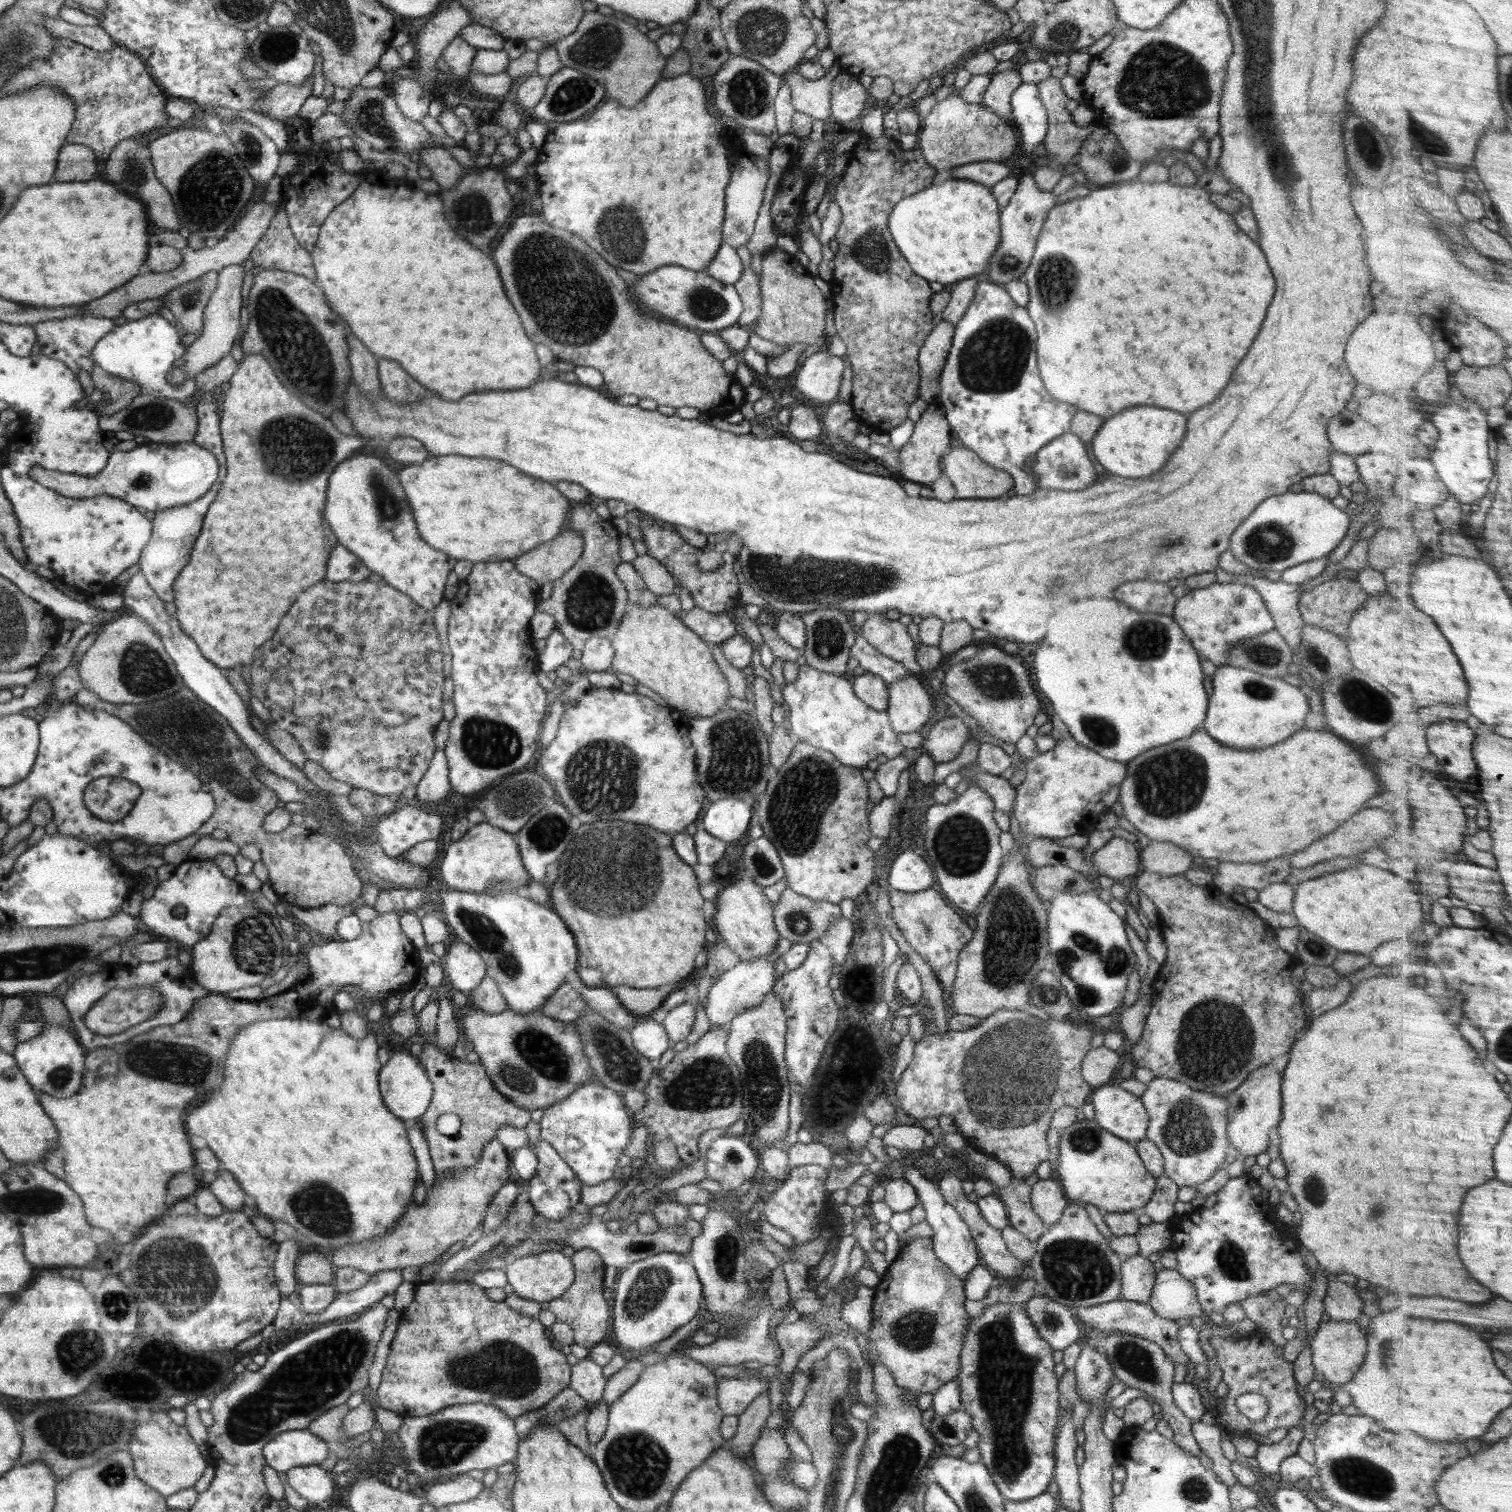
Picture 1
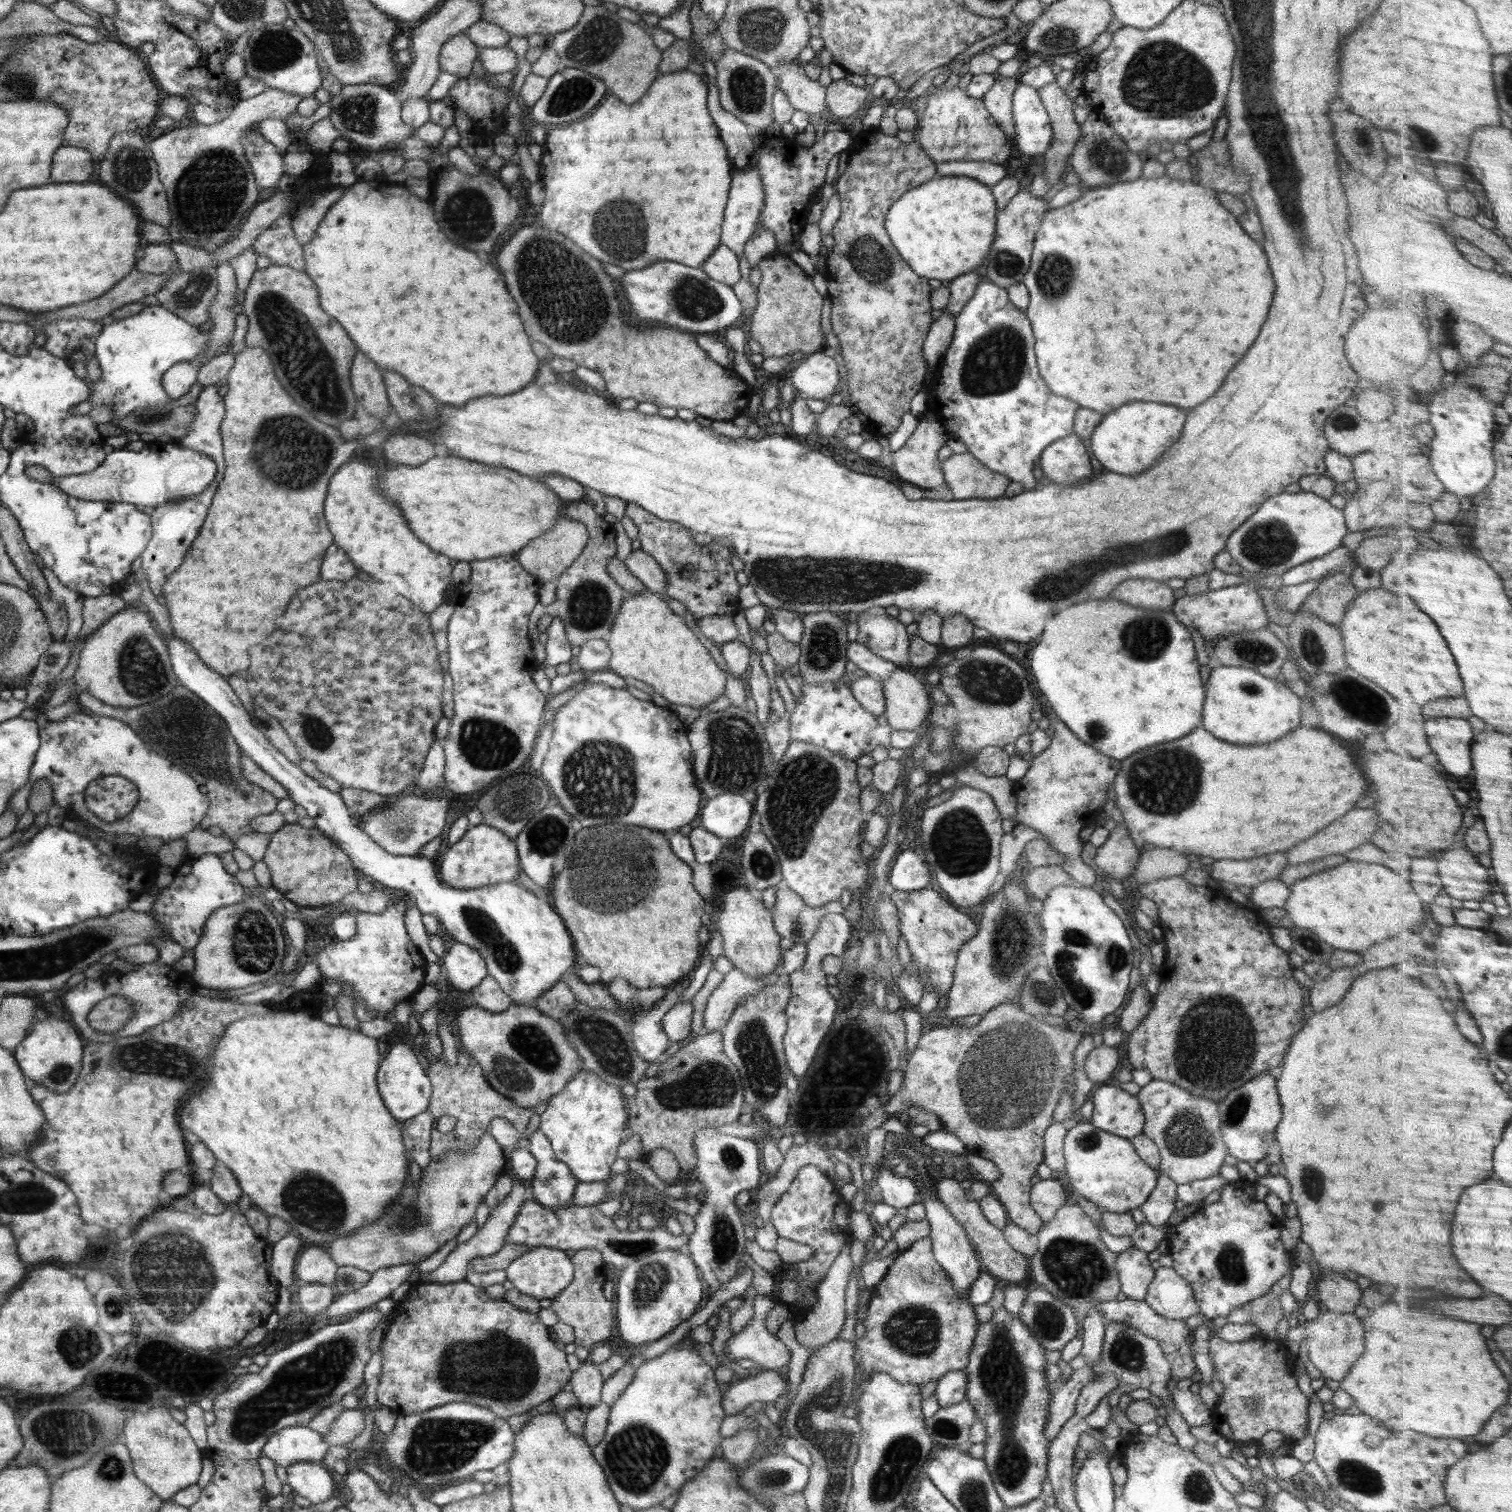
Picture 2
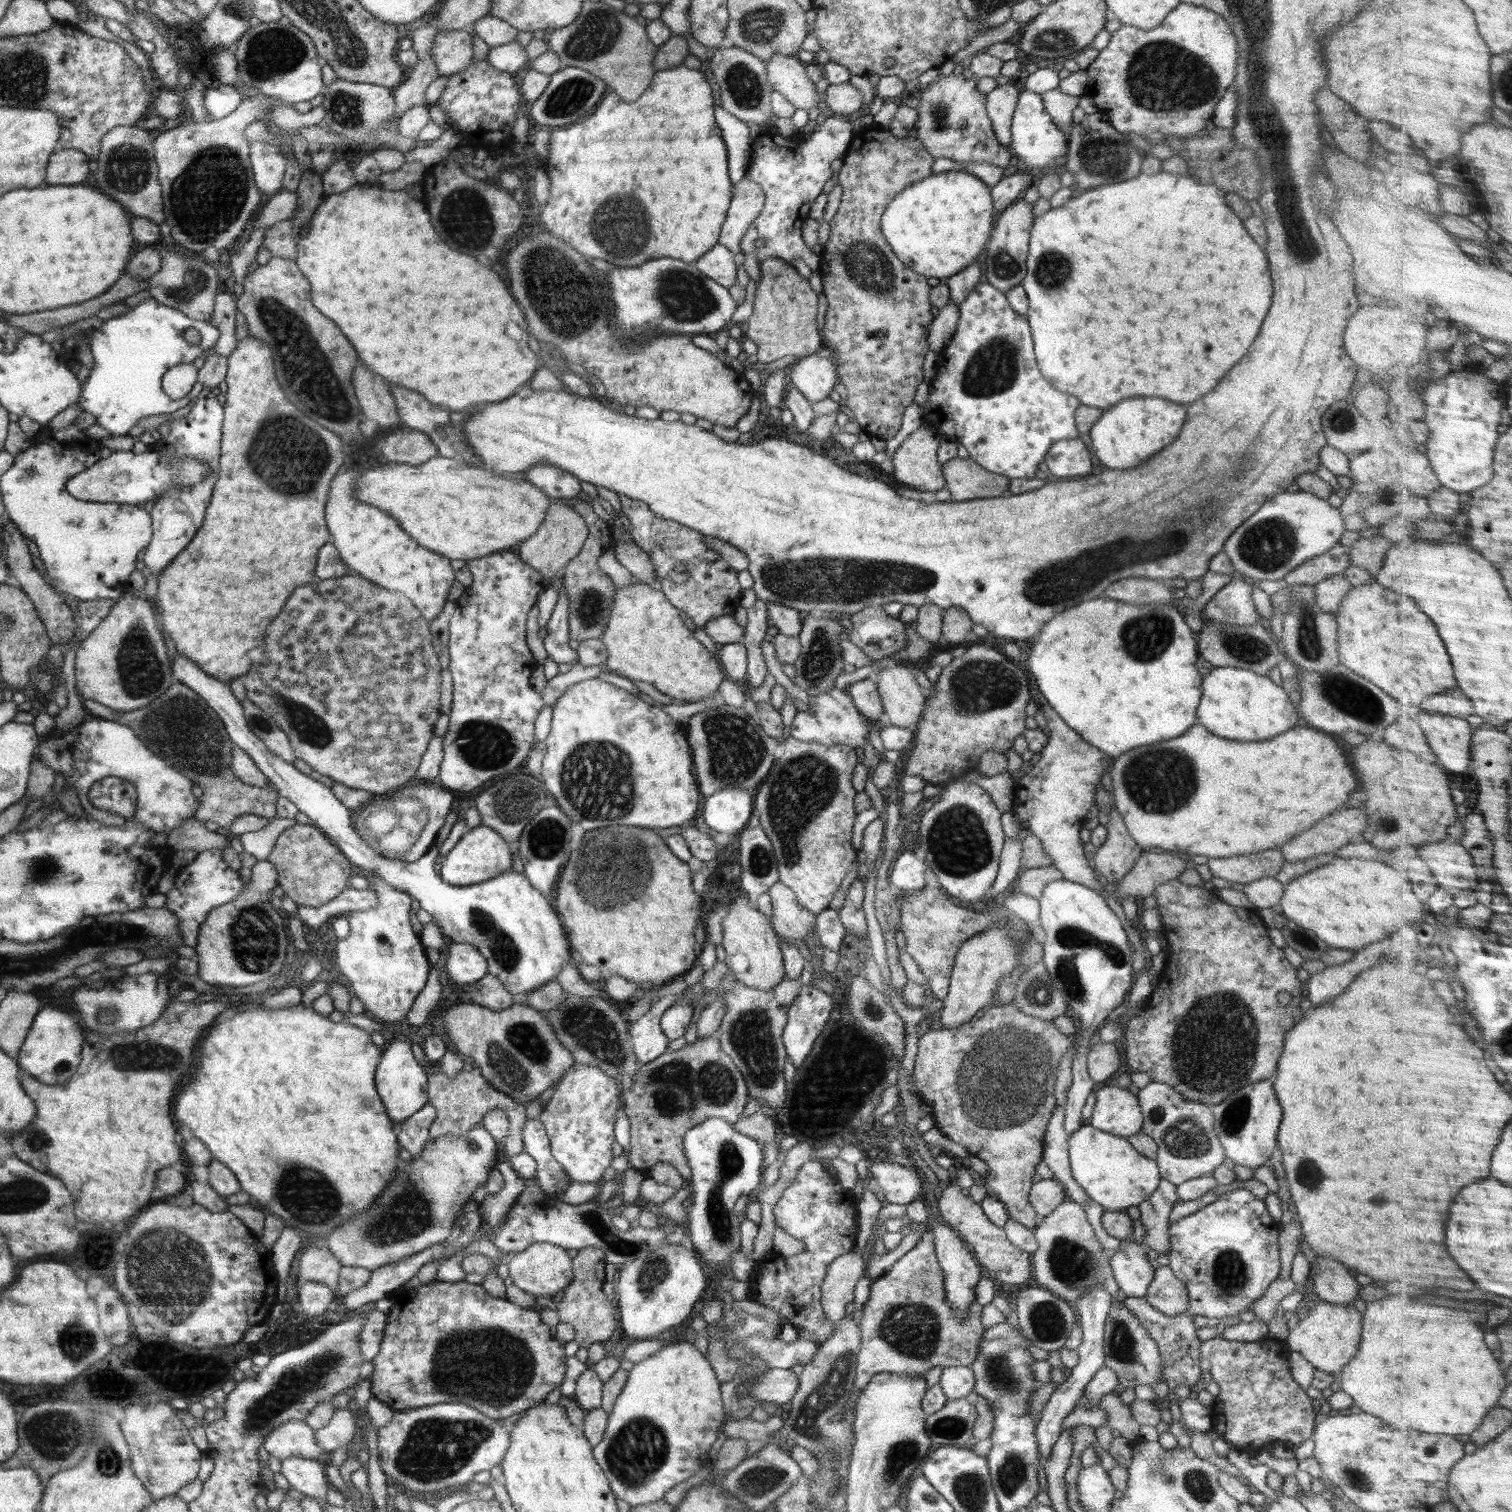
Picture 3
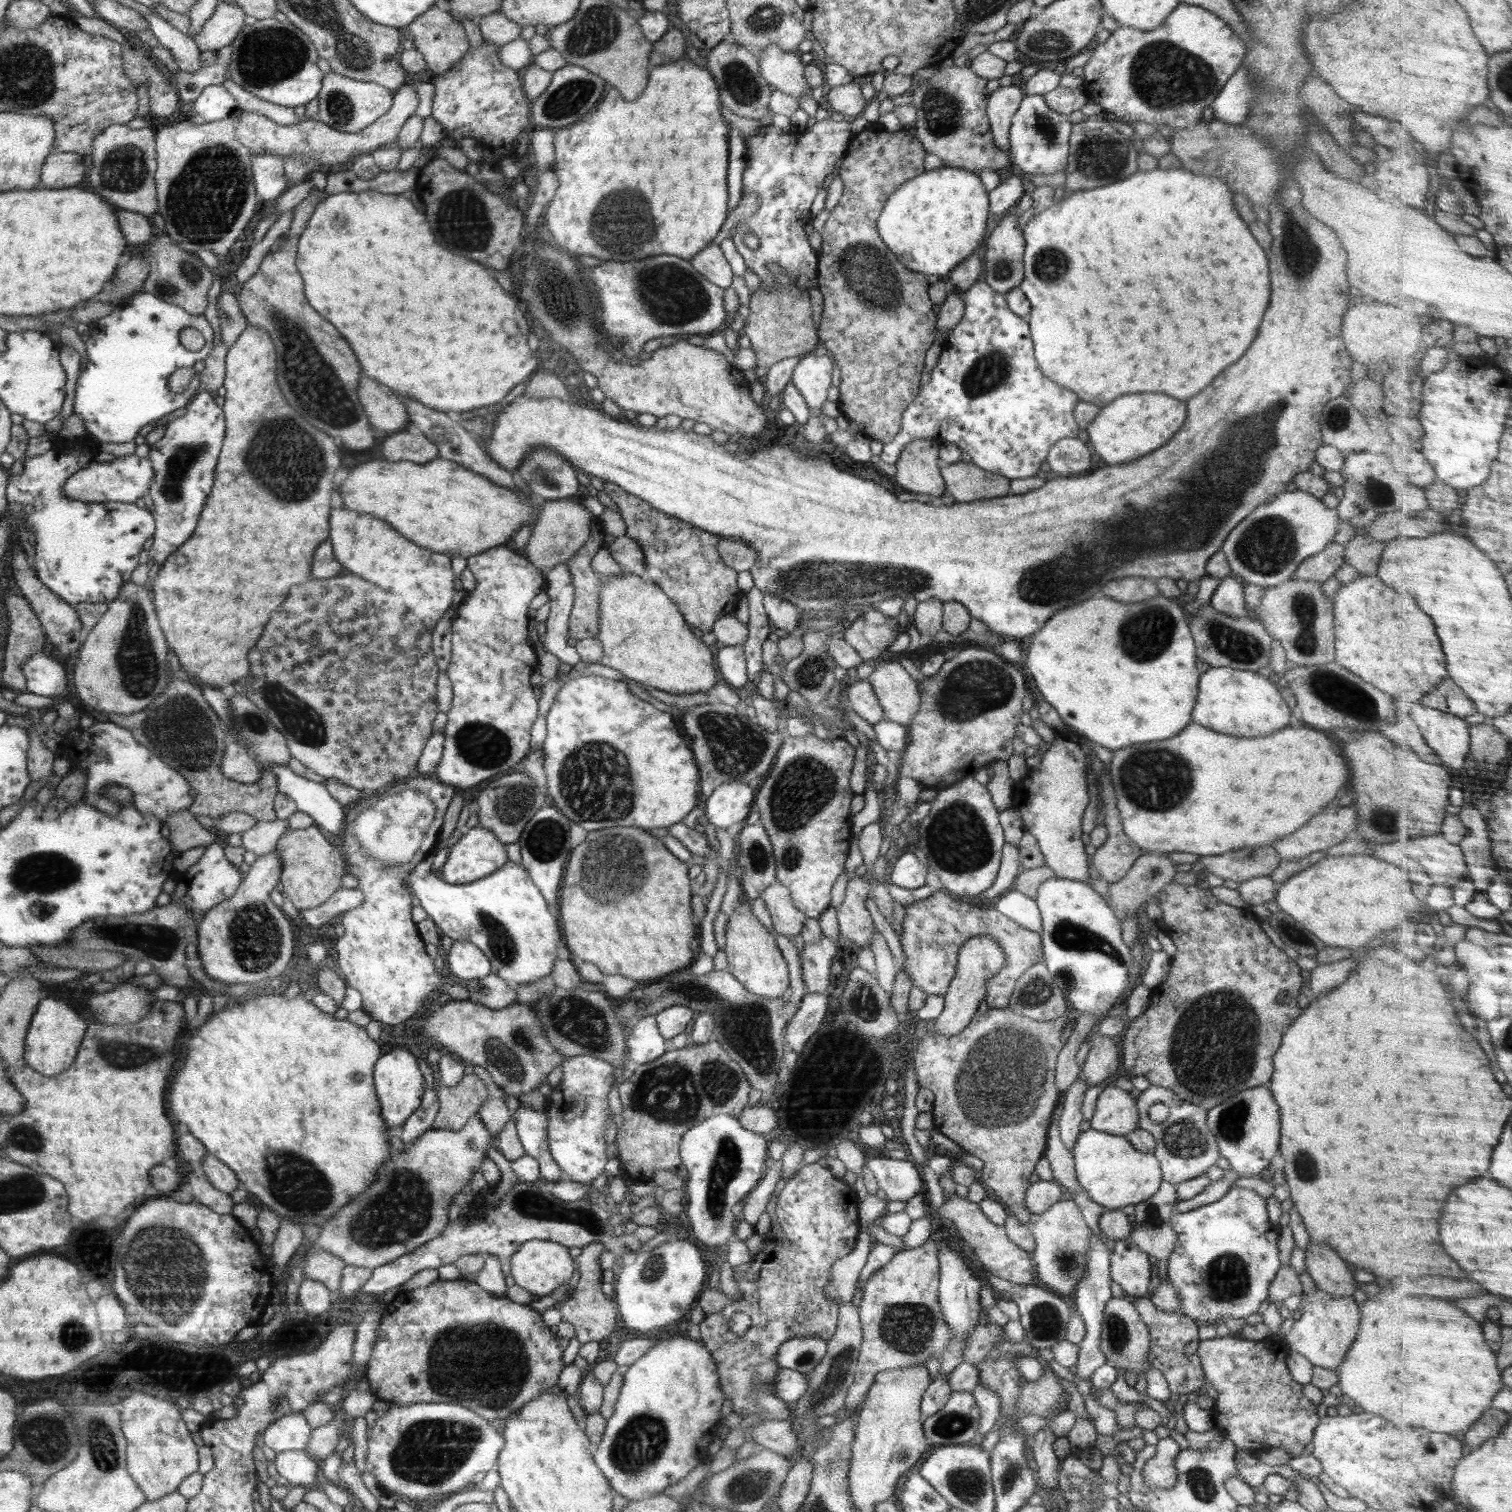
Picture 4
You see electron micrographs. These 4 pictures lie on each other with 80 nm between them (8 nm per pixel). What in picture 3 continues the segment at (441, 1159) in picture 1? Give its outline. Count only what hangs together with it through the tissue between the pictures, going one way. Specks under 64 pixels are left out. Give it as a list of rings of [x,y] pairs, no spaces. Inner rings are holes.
[[[436,1067],[427,1075],[427,1093],[429,1103],[436,1109],[435,1119],[429,1128],[429,1138],[438,1138],[443,1134],[461,1136],[466,1134],[475,1124],[481,1124],[493,1108],[501,1108],[509,1118],[509,1129],[504,1142],[504,1152],[512,1158],[525,1151],[523,1143],[523,1128],[526,1122],[526,1107],[521,1102],[514,1100],[496,1090],[482,1075],[477,1067],[472,1070],[462,1070],[449,1077],[445,1072]]]

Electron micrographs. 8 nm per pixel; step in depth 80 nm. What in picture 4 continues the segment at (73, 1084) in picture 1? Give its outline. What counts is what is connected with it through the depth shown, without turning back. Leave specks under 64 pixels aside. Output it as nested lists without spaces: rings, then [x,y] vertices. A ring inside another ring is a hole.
[[[54,994],[49,995],[43,995],[30,1021],[25,1038],[24,1061],[44,1076],[58,1076],[74,1063],[90,1021],[74,1009],[70,1002],[58,999]]]

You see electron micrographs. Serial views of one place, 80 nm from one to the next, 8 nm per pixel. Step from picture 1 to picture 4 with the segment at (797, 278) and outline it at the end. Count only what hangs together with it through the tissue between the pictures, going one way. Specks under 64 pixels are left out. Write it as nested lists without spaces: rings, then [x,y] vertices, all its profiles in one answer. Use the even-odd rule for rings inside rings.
[[[768,265],[767,269],[773,272],[777,285],[771,291],[760,287],[758,291],[751,293],[750,313],[745,319],[746,325],[741,334],[751,340],[751,349],[757,358],[756,365],[769,368],[784,358],[813,354],[820,345],[820,340],[812,323],[812,302],[808,295],[808,287],[805,289],[798,287],[796,281],[793,281],[778,265]]]

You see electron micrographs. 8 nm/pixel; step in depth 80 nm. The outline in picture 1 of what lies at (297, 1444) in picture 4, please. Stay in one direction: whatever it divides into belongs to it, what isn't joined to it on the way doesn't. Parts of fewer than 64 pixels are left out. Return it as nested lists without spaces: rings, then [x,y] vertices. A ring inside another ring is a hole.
[[[307,1429],[279,1433],[262,1449],[266,1465],[278,1473],[300,1466],[320,1465],[329,1450],[326,1442]]]

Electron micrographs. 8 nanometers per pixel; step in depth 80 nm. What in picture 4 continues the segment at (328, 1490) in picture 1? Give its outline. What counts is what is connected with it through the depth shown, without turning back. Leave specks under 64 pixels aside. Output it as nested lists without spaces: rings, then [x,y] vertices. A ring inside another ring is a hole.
[[[286,1450],[278,1452],[275,1458],[276,1470],[294,1486],[306,1489],[320,1488],[321,1464],[309,1457],[308,1452]]]

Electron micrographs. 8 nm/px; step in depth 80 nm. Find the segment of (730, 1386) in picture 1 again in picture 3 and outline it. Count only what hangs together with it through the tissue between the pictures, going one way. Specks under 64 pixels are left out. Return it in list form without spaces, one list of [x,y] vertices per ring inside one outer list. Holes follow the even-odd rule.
[[[769,1368],[762,1373],[749,1390],[754,1399],[768,1400],[768,1403],[791,1402],[799,1385],[798,1375],[792,1369]]]

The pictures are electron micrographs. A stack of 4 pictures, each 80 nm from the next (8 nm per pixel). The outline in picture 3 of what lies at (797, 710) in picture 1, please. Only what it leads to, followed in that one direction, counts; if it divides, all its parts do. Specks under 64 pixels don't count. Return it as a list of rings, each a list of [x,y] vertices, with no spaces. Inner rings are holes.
[[[835,686],[817,695],[809,696],[810,712],[799,711],[792,722],[790,736],[804,742],[819,742],[826,746],[847,744],[852,748],[864,748],[866,739],[870,736],[870,728],[875,726],[878,731],[885,724],[884,720],[872,722],[860,714],[851,696]]]

